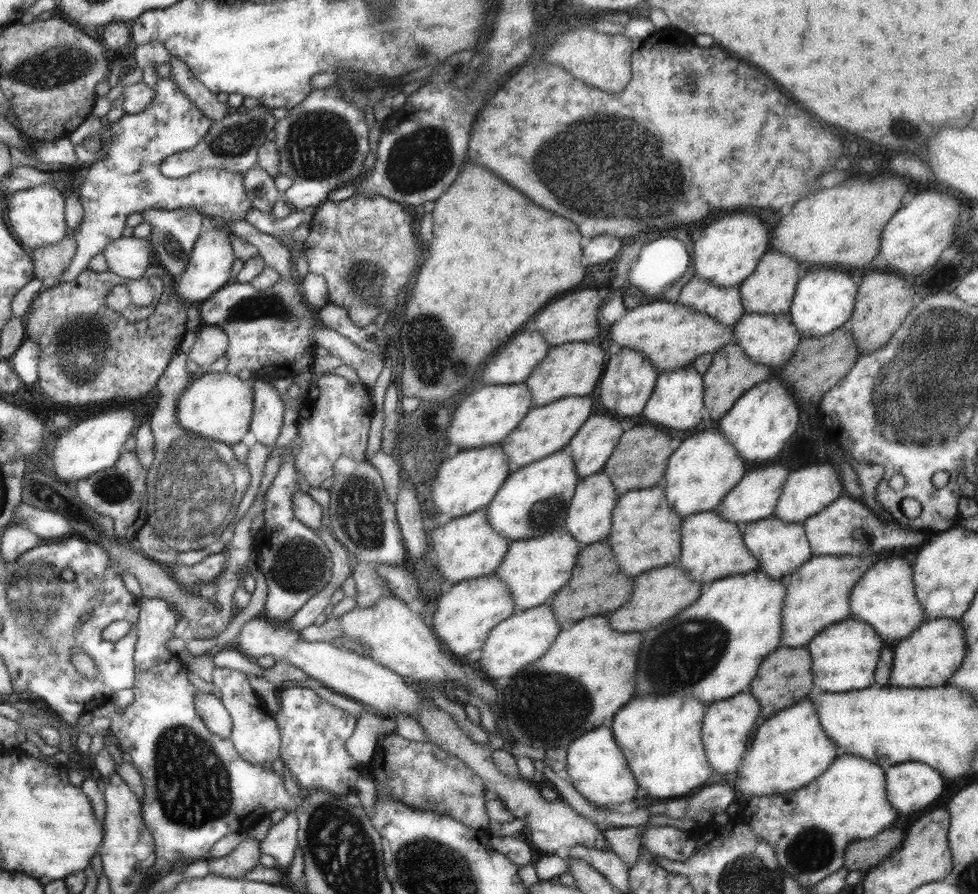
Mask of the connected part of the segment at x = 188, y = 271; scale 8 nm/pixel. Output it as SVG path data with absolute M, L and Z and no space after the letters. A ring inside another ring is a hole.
M206 226L195 242L190 261L182 271L182 275L174 280L174 294L188 305L199 305L232 281L234 261L234 248L228 234L223 229Z

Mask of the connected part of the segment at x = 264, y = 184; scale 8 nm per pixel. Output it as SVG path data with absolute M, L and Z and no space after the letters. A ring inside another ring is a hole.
M256 166L244 172L243 178L244 188L253 208L272 213L276 201L280 198L274 177Z

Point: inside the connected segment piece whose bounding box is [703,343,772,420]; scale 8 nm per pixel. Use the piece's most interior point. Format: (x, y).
(731, 373)

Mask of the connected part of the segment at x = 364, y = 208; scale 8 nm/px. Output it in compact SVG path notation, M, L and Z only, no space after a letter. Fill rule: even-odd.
M354 193L347 200L334 201L326 199L324 202L321 202L315 208L314 216L308 224L310 225L310 234L306 241L304 241L304 254L306 255L307 263L309 264L309 270L324 278L330 303L344 307L344 310L348 311L348 315L350 315L350 321L356 324L356 326L369 329L379 313L383 313L386 308L396 307L398 294L400 294L402 287L406 285L406 282L408 282L414 270L418 268L418 260L422 258L422 250L426 248L419 240L420 236L415 234L412 229L412 216L404 210L404 206L402 206L400 202L380 196L378 193L372 195L372 197L368 197L368 195L364 195L364 193Z

